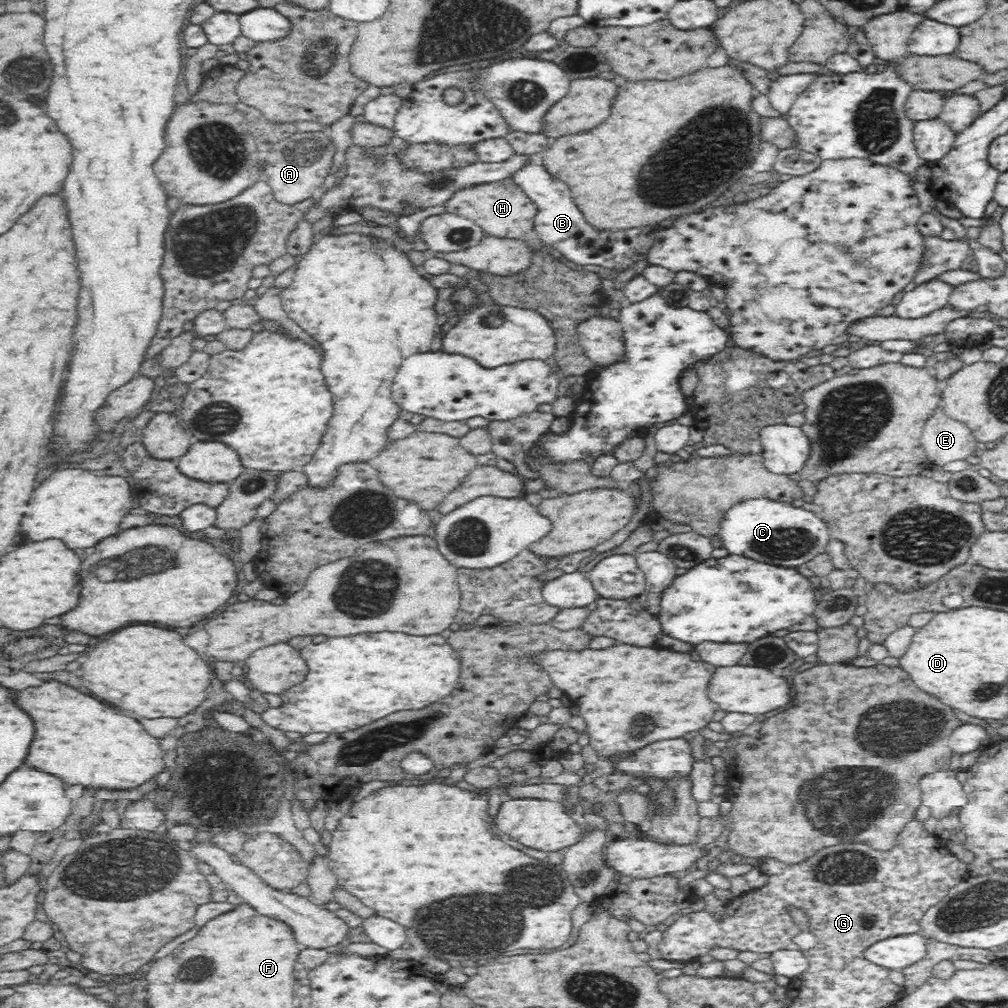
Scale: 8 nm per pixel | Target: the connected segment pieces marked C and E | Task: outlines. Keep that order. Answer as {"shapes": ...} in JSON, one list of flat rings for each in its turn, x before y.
{"shapes":[[[764,498,745,500,731,506,727,510,726,518,720,524,718,534,728,554,748,556,748,558,754,558,754,560,760,560,760,562,774,566,783,566,784,568,795,568,813,559,819,553,825,553,824,548,830,544,831,540,829,526,819,514,814,514,792,504,764,500]],[[941,406,927,420,926,426,923,426,919,443,931,467,943,467,958,460,965,461,978,448,972,432,962,422,950,419]]]}

